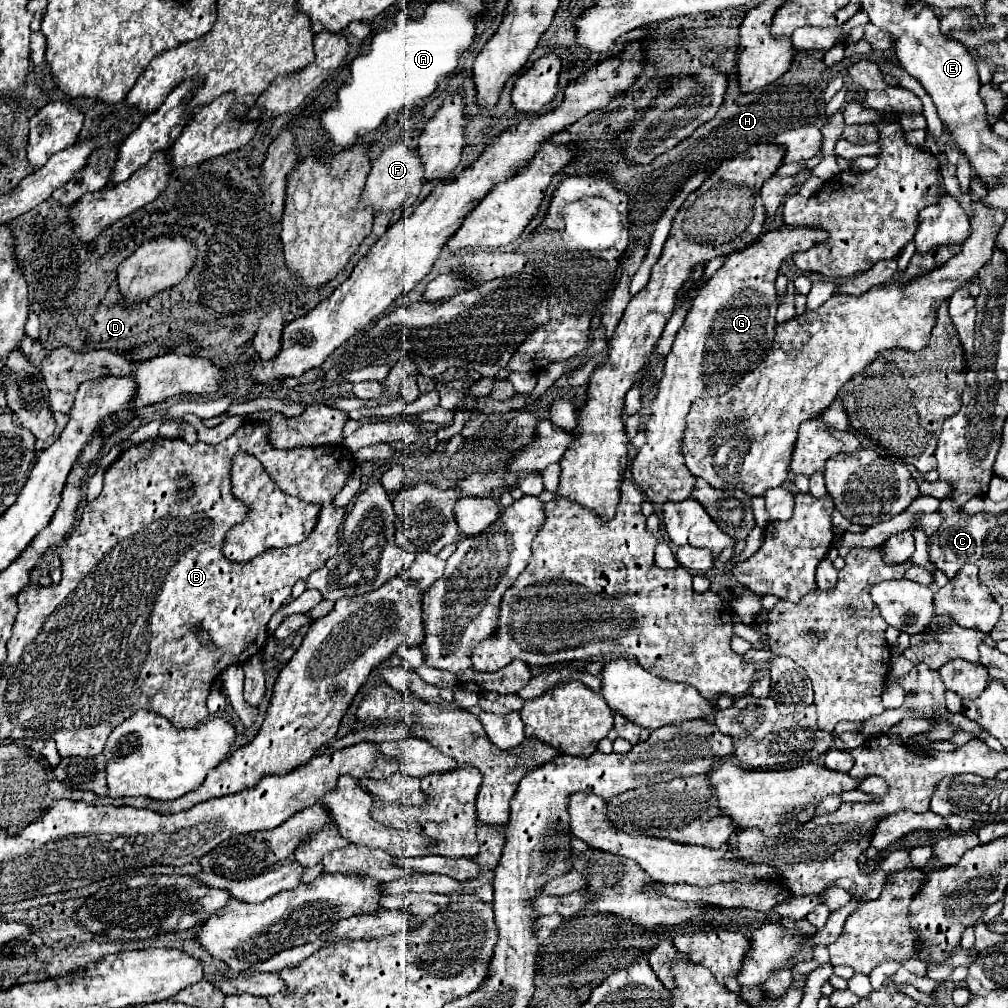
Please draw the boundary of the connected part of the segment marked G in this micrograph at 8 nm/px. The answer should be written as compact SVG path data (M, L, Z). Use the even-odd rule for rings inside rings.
M784 224L776 230L768 230L762 242L728 254L722 268L698 290L686 322L676 334L672 352L666 358L664 376L658 384L660 390L652 402L652 416L646 422L648 442L632 460L632 478L640 484L650 502L682 502L692 494L696 478L684 466L680 450L690 404L696 398L726 394L730 386L736 386L750 370L758 368L758 362L762 362L766 350L770 350L774 342L774 316L778 308L774 282L782 260L824 240L826 232L818 226L800 228ZM688 320L694 320L690 330Z

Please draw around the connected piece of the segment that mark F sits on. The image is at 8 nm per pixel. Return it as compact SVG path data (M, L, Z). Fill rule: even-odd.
M396 142L388 146L374 162L366 180L366 188L362 194L360 206L372 206L376 212L394 210L398 206L412 206L422 188L422 162L418 162L418 152L406 146L404 142Z

